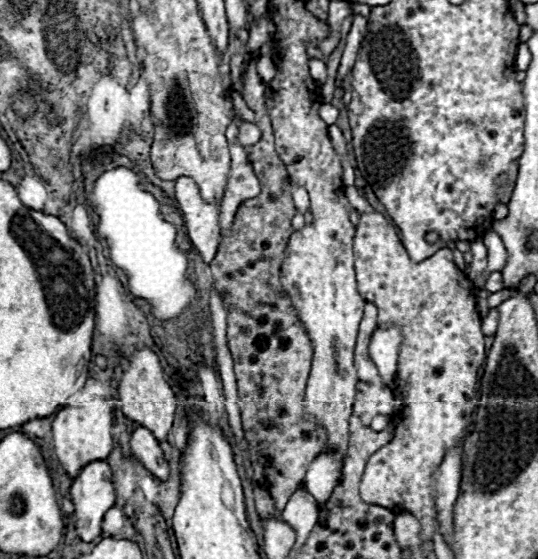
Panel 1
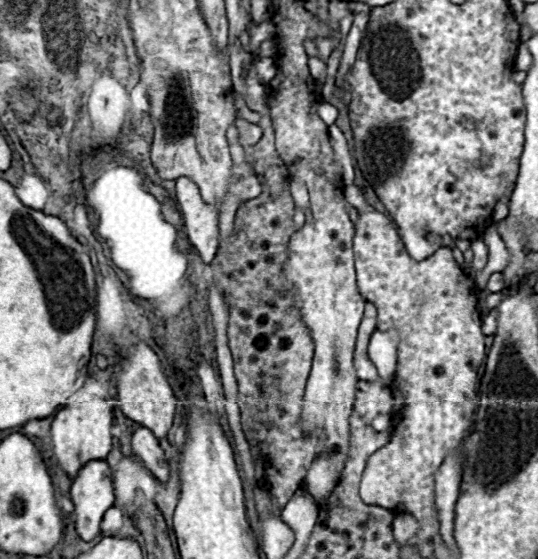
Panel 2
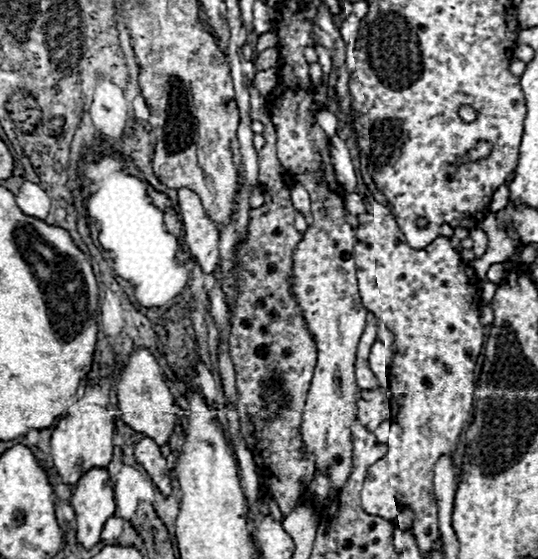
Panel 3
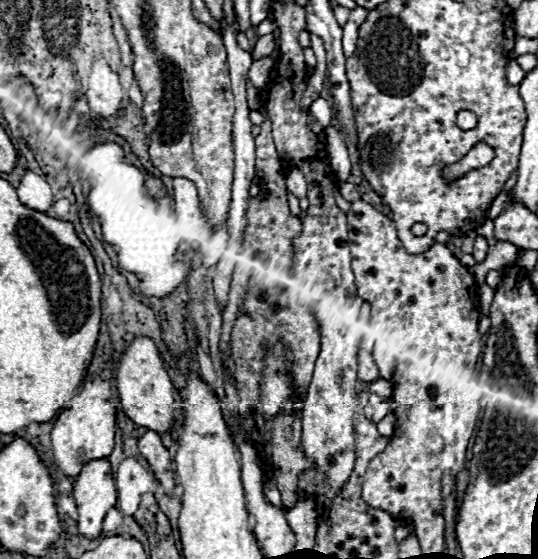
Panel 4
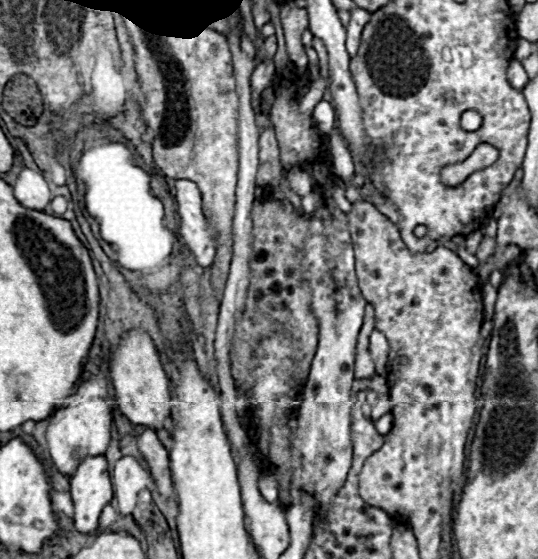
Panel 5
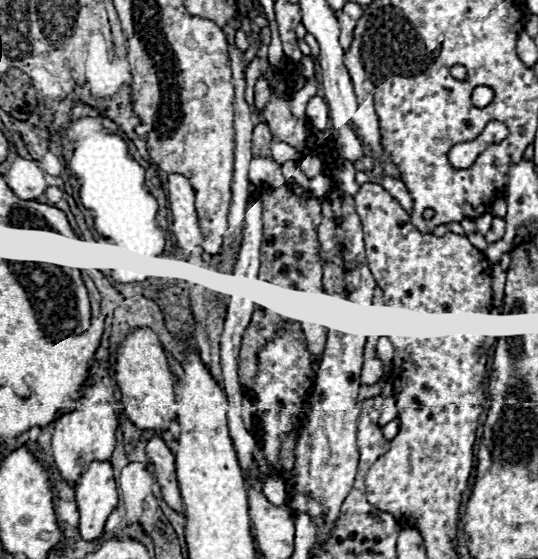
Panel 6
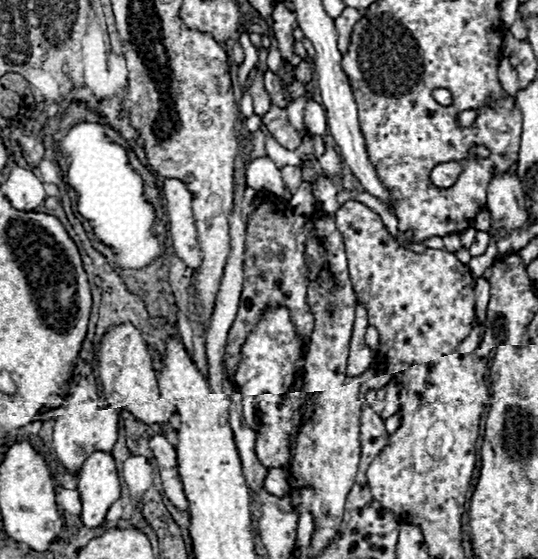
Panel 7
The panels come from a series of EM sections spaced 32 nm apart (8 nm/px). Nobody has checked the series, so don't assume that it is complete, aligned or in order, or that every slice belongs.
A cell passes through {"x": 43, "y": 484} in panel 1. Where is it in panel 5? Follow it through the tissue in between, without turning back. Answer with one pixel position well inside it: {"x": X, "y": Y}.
{"x": 31, "y": 522}

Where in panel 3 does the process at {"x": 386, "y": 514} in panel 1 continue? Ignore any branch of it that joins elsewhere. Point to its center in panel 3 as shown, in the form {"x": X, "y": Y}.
{"x": 355, "y": 558}

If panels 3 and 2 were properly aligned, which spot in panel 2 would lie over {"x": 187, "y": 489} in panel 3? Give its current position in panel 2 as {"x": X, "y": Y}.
{"x": 185, "y": 479}

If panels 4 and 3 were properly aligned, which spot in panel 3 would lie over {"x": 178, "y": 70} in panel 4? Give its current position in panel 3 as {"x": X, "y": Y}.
{"x": 183, "y": 82}

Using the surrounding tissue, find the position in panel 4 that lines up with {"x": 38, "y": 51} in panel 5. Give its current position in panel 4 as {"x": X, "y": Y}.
{"x": 35, "y": 49}

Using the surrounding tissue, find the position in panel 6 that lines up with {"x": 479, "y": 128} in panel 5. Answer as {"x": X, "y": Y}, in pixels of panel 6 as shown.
{"x": 489, "y": 105}

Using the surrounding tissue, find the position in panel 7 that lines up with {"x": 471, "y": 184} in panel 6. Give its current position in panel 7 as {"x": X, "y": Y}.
{"x": 454, "y": 203}

